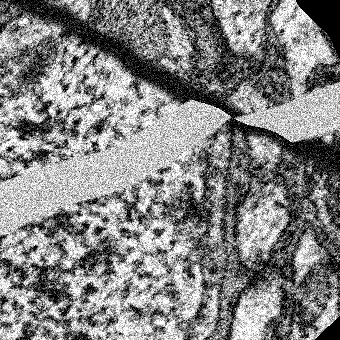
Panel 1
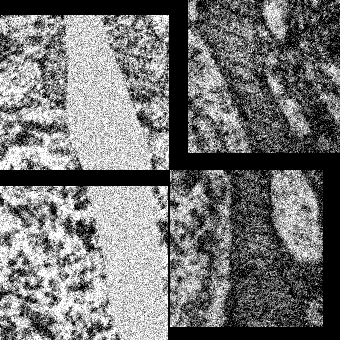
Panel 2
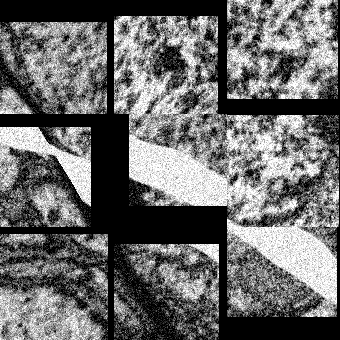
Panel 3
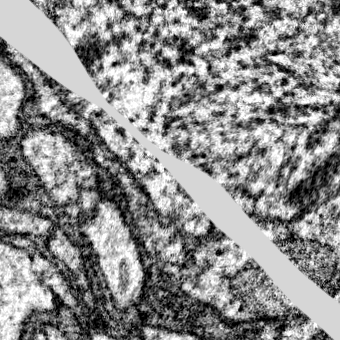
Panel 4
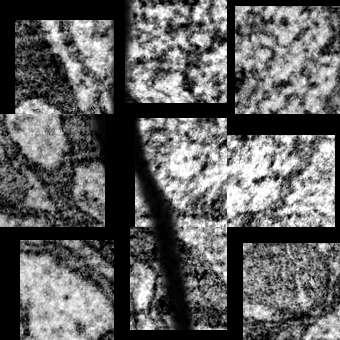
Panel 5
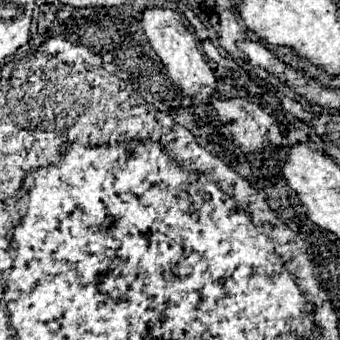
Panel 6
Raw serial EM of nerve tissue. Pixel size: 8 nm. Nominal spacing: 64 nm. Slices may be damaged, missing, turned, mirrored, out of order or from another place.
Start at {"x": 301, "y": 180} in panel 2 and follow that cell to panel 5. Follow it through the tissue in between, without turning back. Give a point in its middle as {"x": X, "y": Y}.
{"x": 35, "y": 124}

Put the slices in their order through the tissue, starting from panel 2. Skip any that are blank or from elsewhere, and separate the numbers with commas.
2, 6, 5, 1, 3, 4

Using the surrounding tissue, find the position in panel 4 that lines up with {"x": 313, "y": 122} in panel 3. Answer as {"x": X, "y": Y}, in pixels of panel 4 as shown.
{"x": 337, "y": 109}

